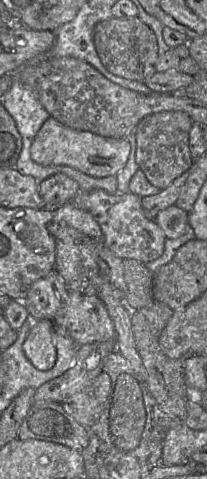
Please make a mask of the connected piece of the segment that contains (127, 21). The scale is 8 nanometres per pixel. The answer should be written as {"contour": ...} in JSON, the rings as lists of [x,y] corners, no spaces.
{"contour":[[[138,16],[98,22],[92,39],[102,64],[110,73],[144,83],[156,72],[155,64],[159,57],[157,37]]]}

